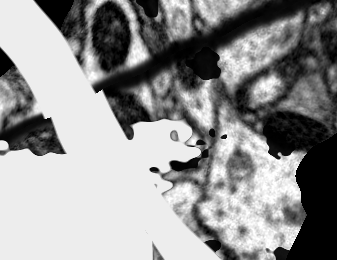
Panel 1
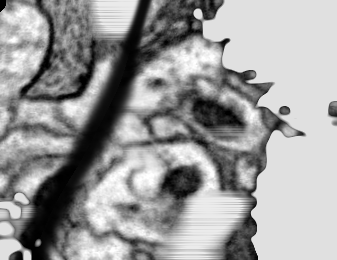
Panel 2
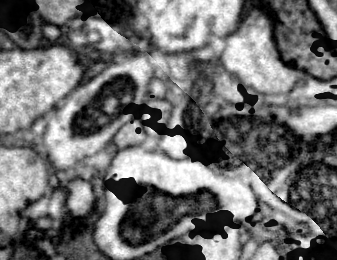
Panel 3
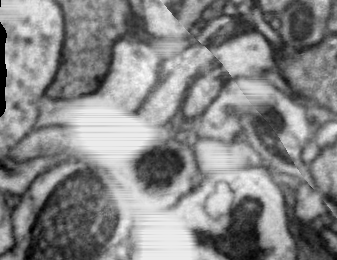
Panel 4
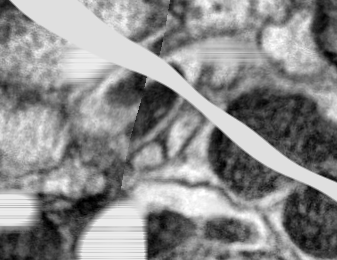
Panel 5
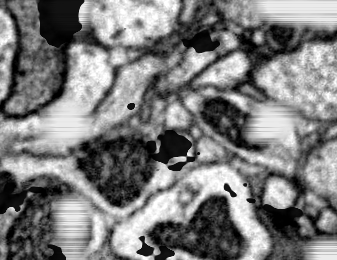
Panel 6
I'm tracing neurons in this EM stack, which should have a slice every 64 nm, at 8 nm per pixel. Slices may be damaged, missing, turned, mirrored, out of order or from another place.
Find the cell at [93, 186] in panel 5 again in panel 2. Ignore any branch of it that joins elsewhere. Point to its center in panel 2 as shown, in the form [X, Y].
[246, 167]

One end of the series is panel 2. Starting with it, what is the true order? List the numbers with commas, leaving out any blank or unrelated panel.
2, 4, 6, 3, 5, 1

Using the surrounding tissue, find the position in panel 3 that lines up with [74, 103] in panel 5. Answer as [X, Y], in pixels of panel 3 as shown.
[44, 133]

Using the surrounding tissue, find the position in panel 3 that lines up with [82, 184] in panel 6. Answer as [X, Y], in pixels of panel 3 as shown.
[284, 157]

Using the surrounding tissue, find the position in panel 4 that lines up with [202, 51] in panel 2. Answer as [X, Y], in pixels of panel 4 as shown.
[247, 51]

